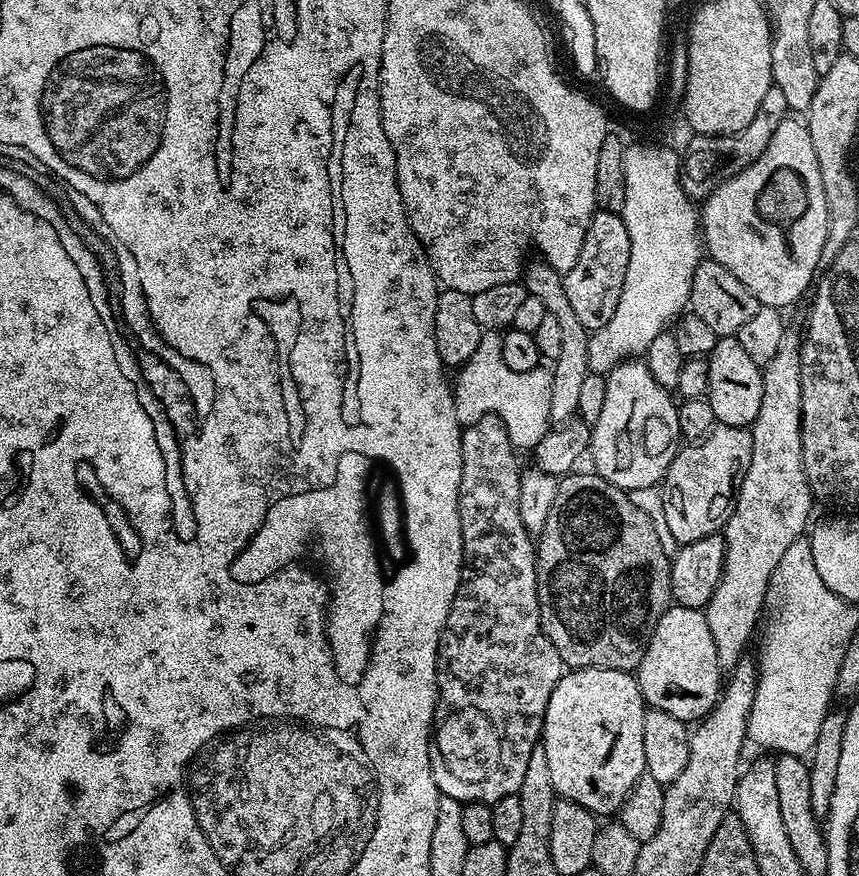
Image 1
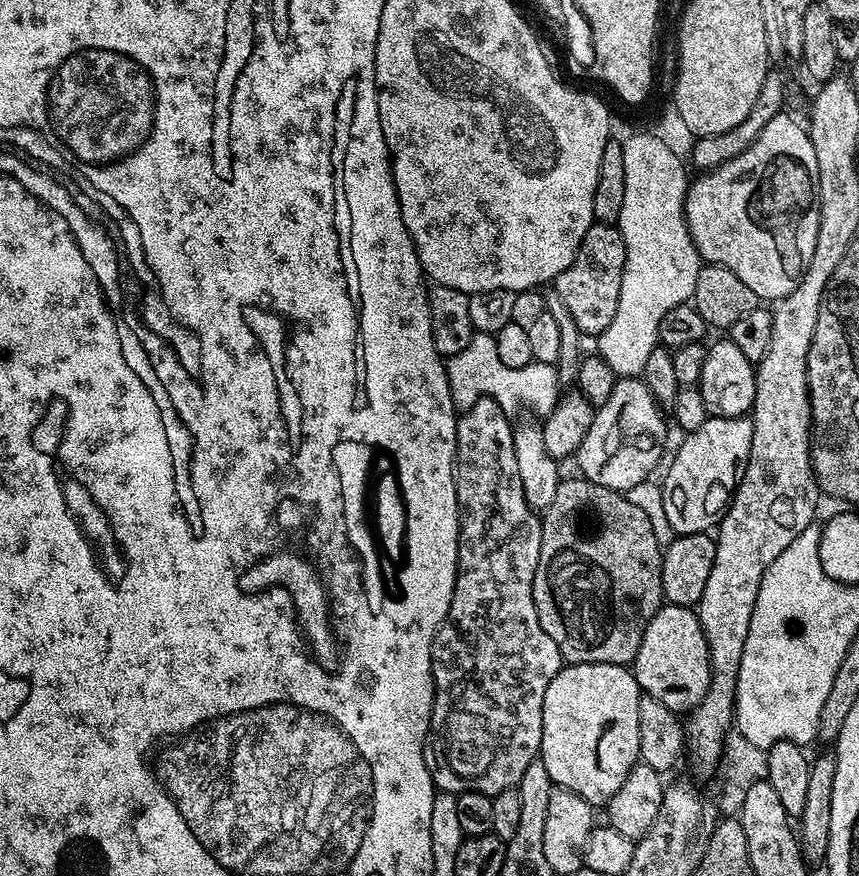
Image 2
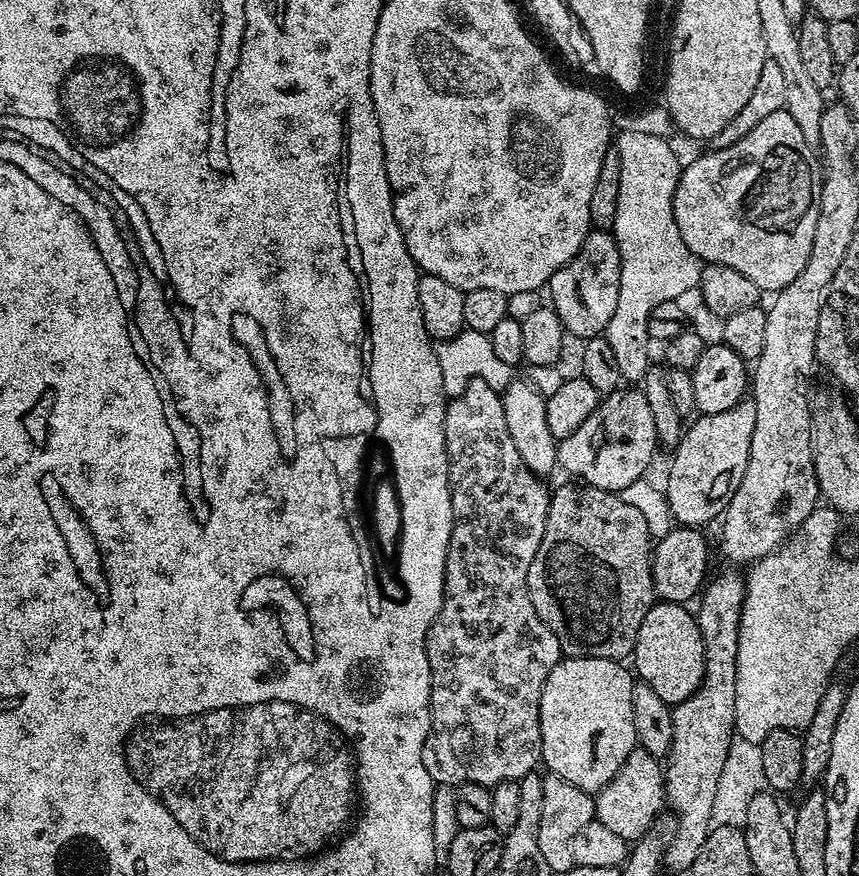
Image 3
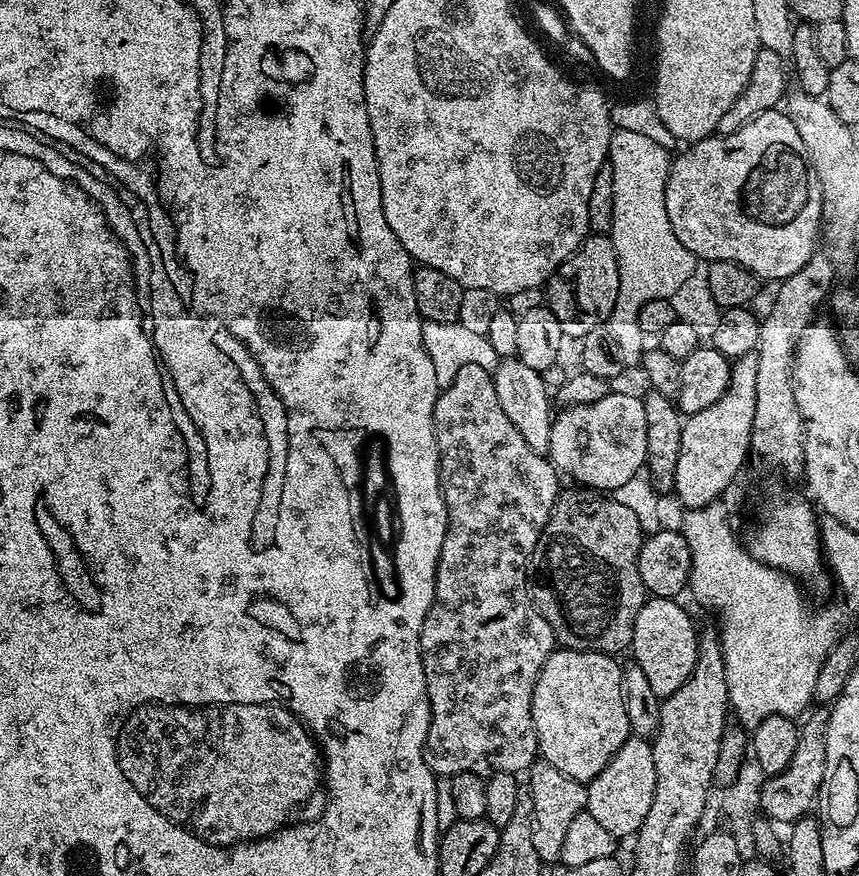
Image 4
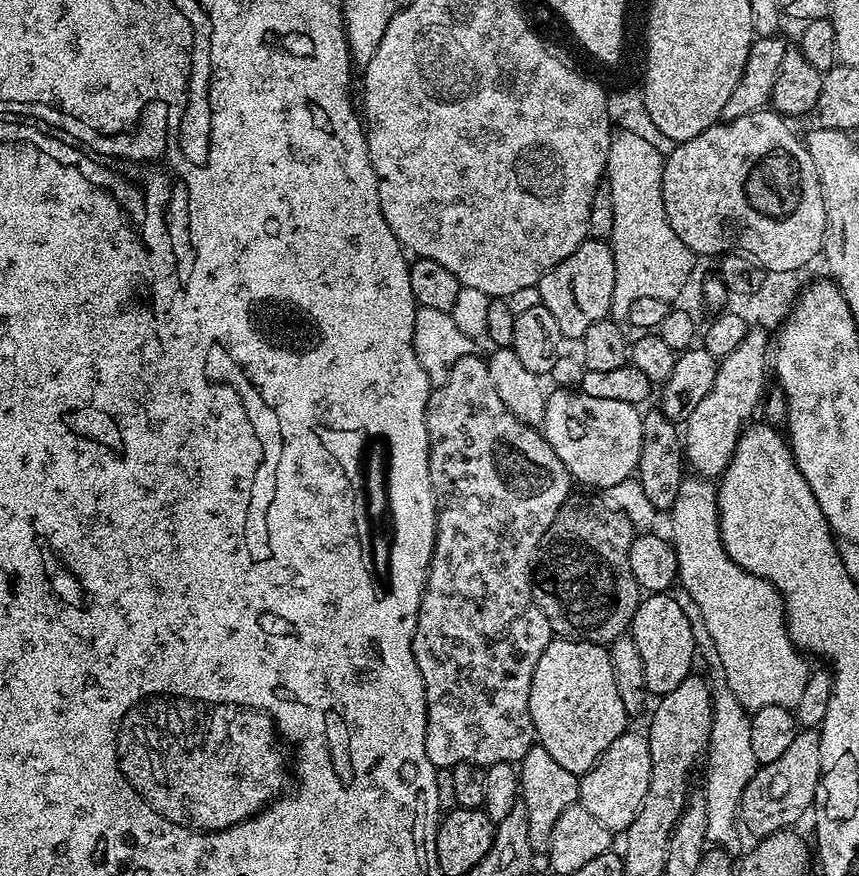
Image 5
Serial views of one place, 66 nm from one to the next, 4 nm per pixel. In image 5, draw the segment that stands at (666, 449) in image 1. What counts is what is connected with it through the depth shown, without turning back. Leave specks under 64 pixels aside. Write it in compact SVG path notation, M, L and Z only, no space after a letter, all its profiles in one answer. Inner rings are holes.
M571 387L552 391L547 393L542 431L573 481L603 490L629 479L637 471L642 450L641 409L634 404L614 402L614 398L590 398L590 394Z

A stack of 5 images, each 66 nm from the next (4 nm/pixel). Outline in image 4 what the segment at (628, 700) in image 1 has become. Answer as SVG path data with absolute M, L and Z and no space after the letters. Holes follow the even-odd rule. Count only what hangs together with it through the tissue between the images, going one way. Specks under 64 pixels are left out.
M557 647L546 658L532 695L532 717L539 755L566 778L592 780L628 741L624 673L615 655Z

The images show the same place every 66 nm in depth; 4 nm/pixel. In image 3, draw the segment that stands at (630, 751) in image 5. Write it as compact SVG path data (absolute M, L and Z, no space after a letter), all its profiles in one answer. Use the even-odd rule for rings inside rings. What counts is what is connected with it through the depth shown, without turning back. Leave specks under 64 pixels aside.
M637 747L622 762L622 768L605 788L595 793L596 818L607 826L618 838L629 842L641 840L647 832L653 831L656 815L665 811L666 797L664 794L664 769L657 757L651 756L645 748Z

